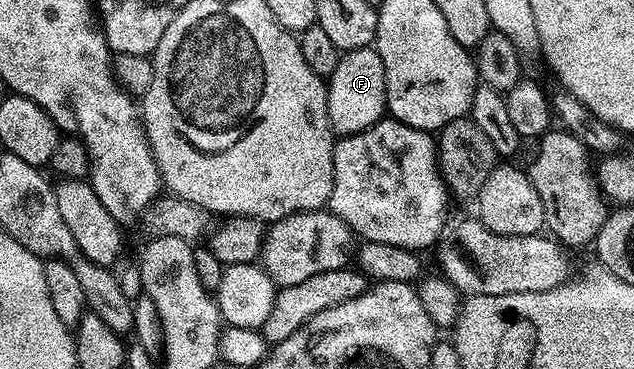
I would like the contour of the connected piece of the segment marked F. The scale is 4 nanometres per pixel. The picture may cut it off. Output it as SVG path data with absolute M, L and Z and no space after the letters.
M373 47L343 53L326 86L327 110L336 134L360 133L384 120L387 113L385 63L381 63L381 55Z

